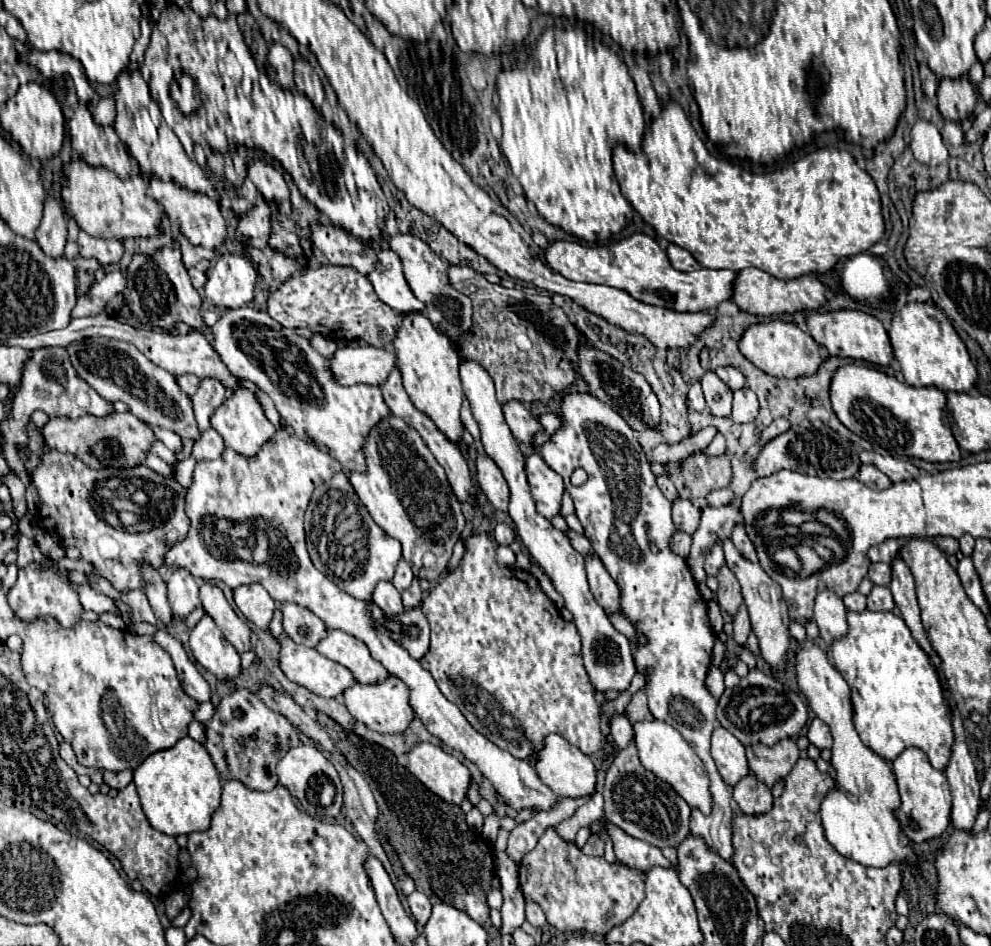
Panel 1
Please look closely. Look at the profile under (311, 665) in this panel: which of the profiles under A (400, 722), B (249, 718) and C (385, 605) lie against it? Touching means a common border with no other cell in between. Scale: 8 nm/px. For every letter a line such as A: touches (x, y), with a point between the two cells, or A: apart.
A: touches (347, 688)
B: apart
C: apart

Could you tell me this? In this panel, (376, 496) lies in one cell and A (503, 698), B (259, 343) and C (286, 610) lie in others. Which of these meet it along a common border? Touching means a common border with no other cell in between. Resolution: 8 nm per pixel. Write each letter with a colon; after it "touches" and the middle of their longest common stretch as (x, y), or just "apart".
A: touches (439, 578)
B: touches (362, 443)
C: apart

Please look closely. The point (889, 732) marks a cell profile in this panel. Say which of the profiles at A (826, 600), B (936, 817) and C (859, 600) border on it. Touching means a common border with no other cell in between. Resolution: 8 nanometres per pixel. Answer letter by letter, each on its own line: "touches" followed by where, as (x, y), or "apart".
A: touches (846, 631)
B: touches (924, 752)
C: touches (856, 610)

